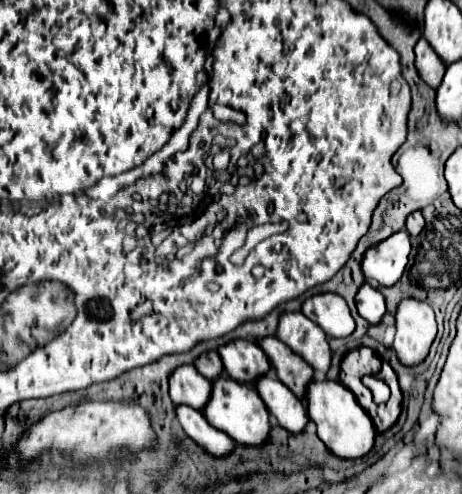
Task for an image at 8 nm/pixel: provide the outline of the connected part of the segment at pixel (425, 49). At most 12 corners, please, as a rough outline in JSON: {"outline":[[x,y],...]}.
{"outline":[[426,39],[416,43],[416,69],[432,89],[442,83],[446,67]]}

